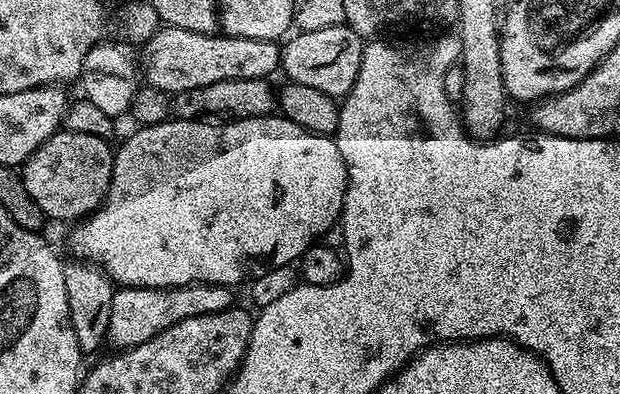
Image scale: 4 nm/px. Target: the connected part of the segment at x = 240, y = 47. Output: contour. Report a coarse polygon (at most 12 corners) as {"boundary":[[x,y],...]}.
{"boundary":[[172,25],[142,42],[142,80],[169,95],[267,79],[279,41]]}

